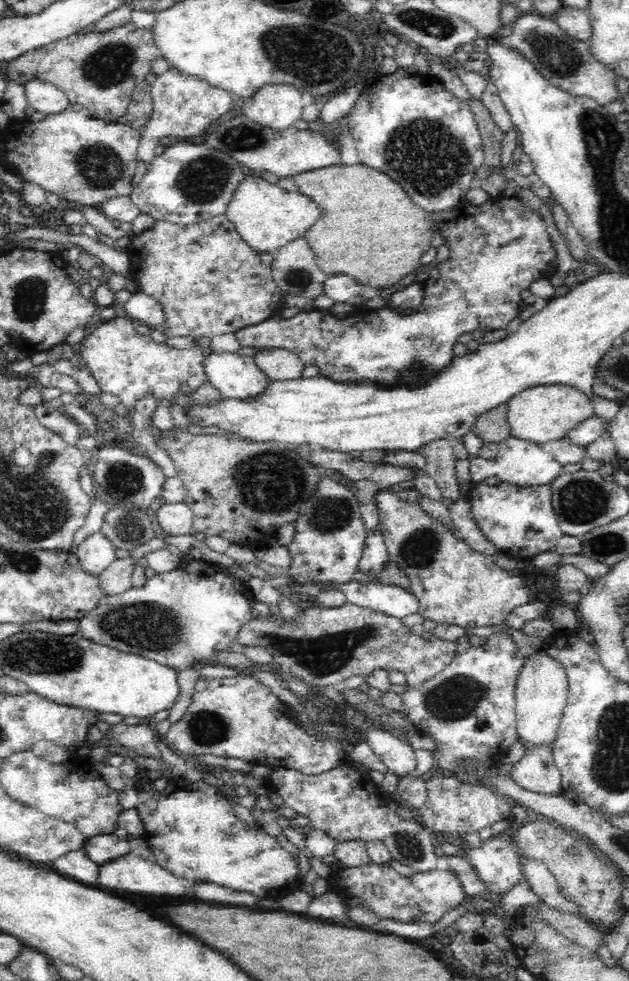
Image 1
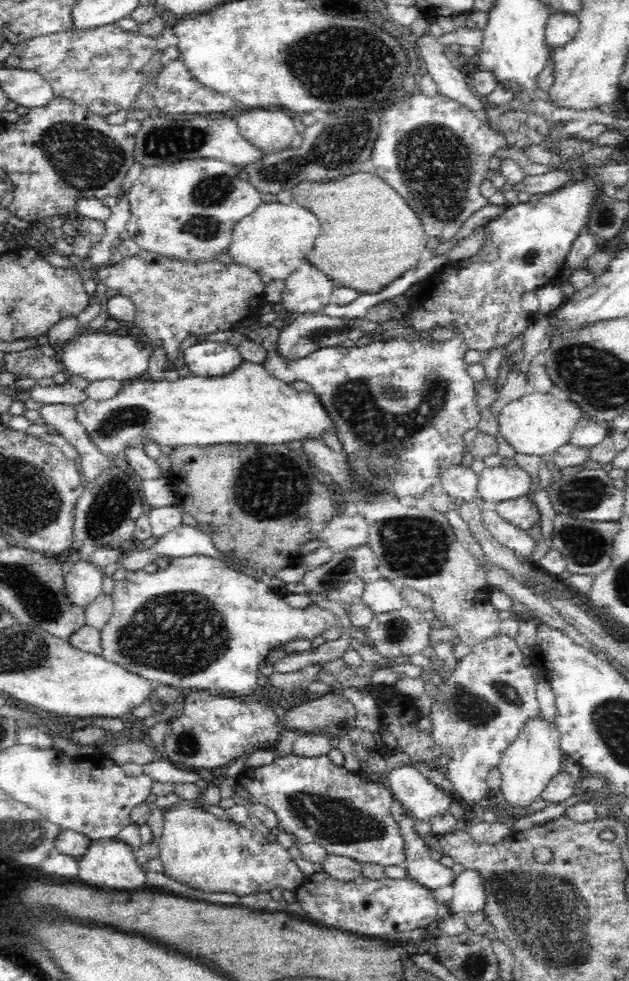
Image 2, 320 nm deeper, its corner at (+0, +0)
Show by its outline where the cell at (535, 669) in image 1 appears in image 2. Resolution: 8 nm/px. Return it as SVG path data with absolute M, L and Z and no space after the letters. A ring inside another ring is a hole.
M539 712L524 723L516 738L504 749L497 766L502 773L500 790L511 806L527 809L540 799L548 781L562 770L561 742L558 725L544 720L544 716Z

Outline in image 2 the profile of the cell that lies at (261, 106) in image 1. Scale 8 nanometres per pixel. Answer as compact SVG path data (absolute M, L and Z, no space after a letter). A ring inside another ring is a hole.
M254 108L240 114L240 133L250 143L258 145L266 154L285 151L290 148L297 133L294 122L296 116L282 108Z

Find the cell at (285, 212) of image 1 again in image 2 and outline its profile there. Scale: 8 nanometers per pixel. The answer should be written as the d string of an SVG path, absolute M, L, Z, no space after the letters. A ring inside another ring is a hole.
M262 202L232 227L229 254L240 264L258 269L264 280L283 279L302 262L320 234L320 222L312 211L296 202Z

